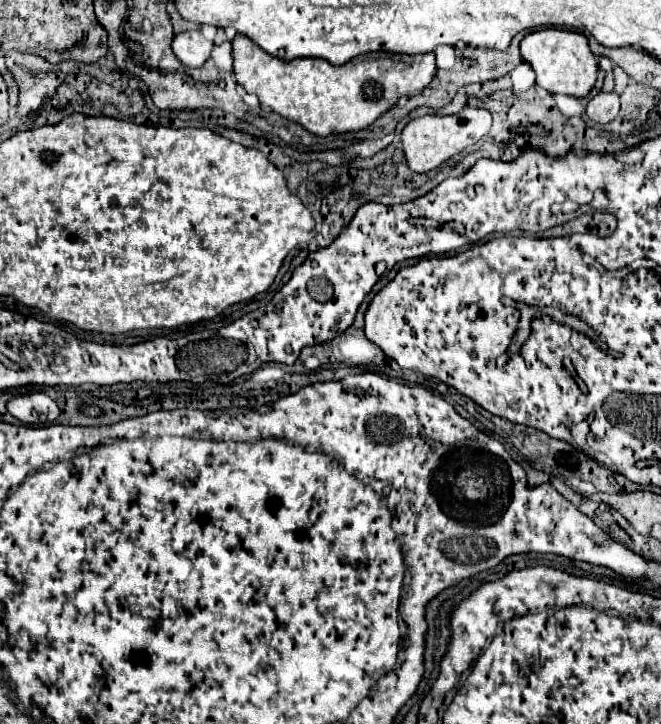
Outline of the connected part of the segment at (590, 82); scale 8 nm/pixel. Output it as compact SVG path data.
M538 29L520 41L522 59L534 69L536 83L548 93L564 93L586 97L596 83L596 57L588 47L588 39L572 29Z

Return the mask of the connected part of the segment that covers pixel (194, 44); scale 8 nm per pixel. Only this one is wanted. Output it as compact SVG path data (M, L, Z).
M184 31L178 33L172 41L172 51L174 55L186 65L186 67L202 67L210 53L212 53L212 41L204 39L200 31Z

